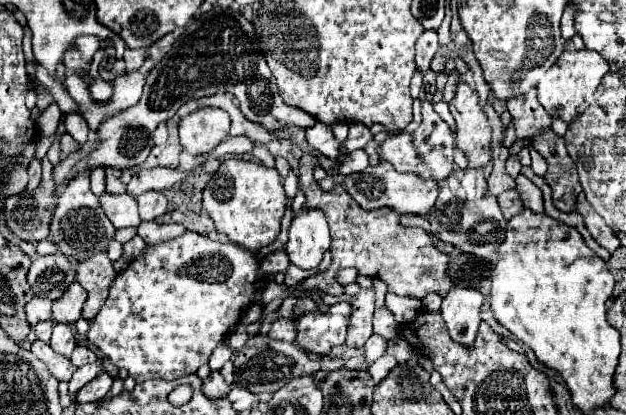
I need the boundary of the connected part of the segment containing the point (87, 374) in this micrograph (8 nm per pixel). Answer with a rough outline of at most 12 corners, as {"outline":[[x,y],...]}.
{"outline":[[84,365],[70,379],[70,395],[102,373],[98,365]]}

